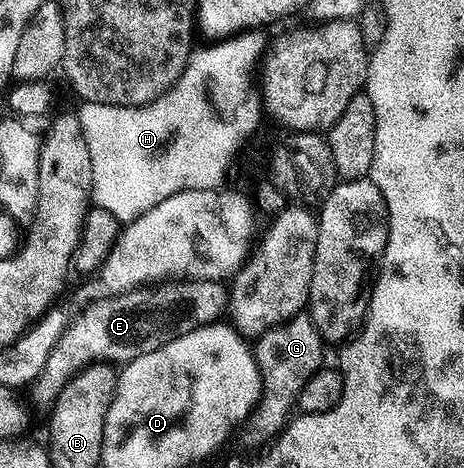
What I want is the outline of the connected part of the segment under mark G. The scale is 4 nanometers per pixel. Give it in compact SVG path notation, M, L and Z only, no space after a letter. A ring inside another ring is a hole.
M306 314L293 316L290 320L269 328L267 332L253 341L254 360L262 376L262 395L252 414L252 419L245 425L248 443L265 445L282 431L295 407L304 382L312 378L317 368L323 367L322 348L324 349L322 335Z

